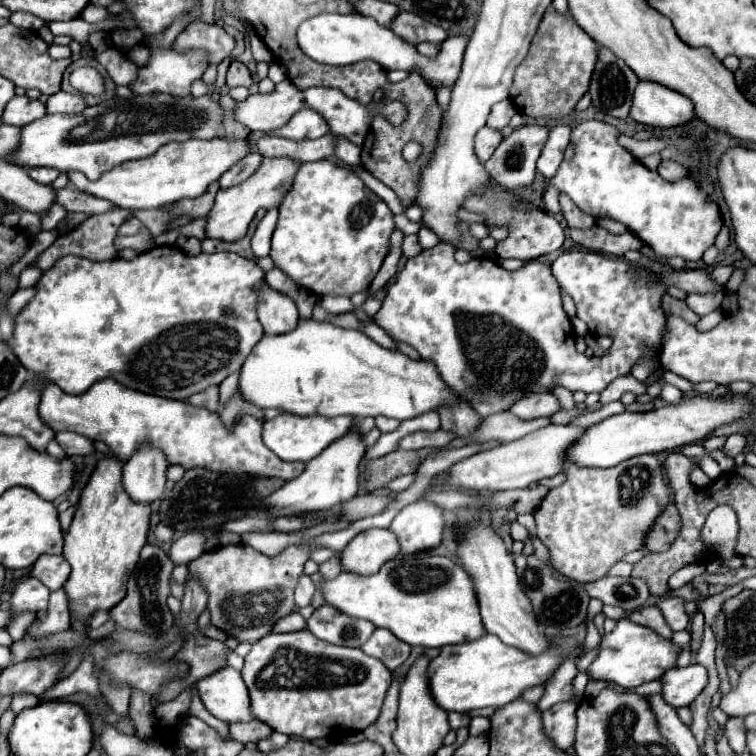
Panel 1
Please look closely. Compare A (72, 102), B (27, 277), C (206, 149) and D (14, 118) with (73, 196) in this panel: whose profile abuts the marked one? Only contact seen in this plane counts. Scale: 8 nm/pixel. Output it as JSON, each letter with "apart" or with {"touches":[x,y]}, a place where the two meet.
{"A":"apart","B":"apart","C":{"touches":[91,195]},"D":"apart"}

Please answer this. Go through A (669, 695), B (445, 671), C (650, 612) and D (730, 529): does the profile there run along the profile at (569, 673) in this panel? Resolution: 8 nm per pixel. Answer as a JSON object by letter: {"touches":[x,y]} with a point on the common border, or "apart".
{"A":"apart","B":{"touches":[553,673]},"C":"apart","D":"apart"}

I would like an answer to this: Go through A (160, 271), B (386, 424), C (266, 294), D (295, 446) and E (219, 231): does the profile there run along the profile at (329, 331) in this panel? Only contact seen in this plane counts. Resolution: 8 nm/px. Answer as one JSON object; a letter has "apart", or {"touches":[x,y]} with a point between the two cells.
{"A":{"touches":[250,352]},"B":{"touches":[388,417]},"C":{"touches":[284,333]},"D":{"touches":[320,415]},"E":"apart"}

